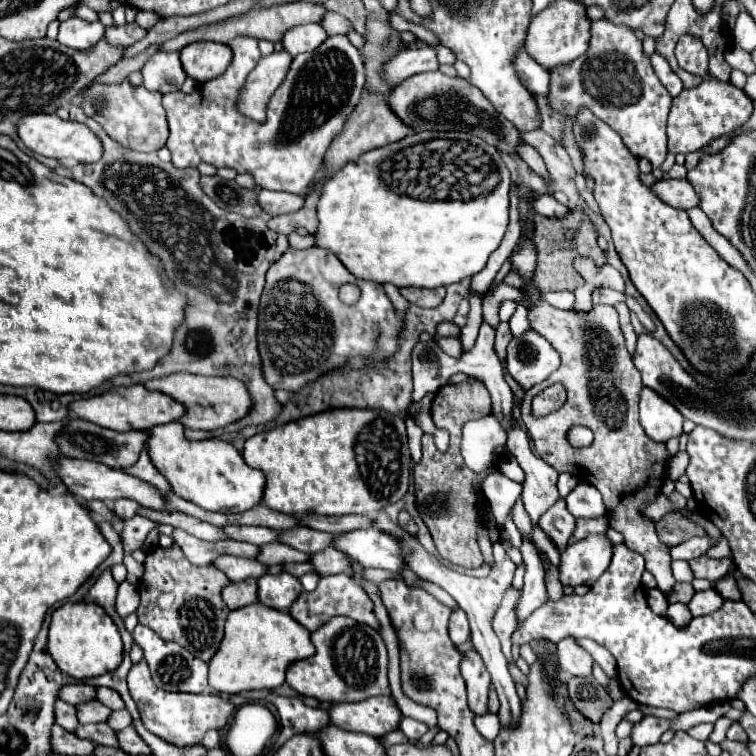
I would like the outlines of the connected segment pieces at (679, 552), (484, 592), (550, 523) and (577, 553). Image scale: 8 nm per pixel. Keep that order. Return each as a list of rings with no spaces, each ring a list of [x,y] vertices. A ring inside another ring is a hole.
[[[694,536],[694,538],[671,548],[670,555],[673,560],[690,561],[706,554],[706,550],[712,548],[714,544],[716,544],[716,540],[712,536]]]
[[[384,510],[378,512],[378,516],[374,518],[374,522],[376,522],[378,528],[382,528],[382,530],[386,530],[386,532],[394,532],[394,534],[402,540],[402,544],[406,544],[406,552],[410,552],[410,560],[406,560],[406,562],[408,562],[408,566],[410,566],[420,578],[424,578],[424,580],[428,580],[428,582],[434,582],[434,584],[438,584],[440,588],[444,588],[444,590],[458,602],[458,606],[466,612],[466,616],[468,616],[468,620],[470,620],[470,628],[472,628],[472,644],[474,644],[474,648],[480,652],[482,662],[484,662],[486,670],[490,672],[492,684],[494,684],[496,694],[498,694],[498,698],[500,698],[500,710],[498,710],[500,724],[502,724],[502,728],[516,728],[518,722],[520,722],[522,706],[520,706],[520,700],[518,700],[518,694],[516,694],[516,684],[514,684],[514,680],[512,680],[512,676],[510,676],[510,672],[508,672],[508,662],[506,662],[506,658],[504,658],[504,654],[502,654],[502,650],[500,650],[500,640],[498,640],[498,636],[496,636],[496,632],[494,632],[494,628],[492,628],[494,614],[496,614],[496,610],[498,610],[498,606],[500,606],[500,602],[502,602],[506,590],[510,588],[512,576],[514,576],[514,570],[516,570],[514,562],[506,556],[502,544],[498,544],[498,542],[494,544],[494,564],[492,564],[492,568],[490,568],[490,574],[488,574],[486,578],[472,578],[472,576],[466,576],[466,574],[460,574],[460,572],[454,572],[454,570],[450,570],[450,568],[446,568],[440,560],[436,560],[434,556],[430,556],[430,554],[420,546],[420,542],[418,542],[414,536],[410,536],[408,532],[404,532],[400,526],[392,524]]]
[[[560,498],[552,508],[548,508],[540,520],[538,526],[546,532],[546,536],[550,540],[554,540],[554,546],[558,550],[564,550],[568,546],[570,536],[574,534],[576,528],[576,518],[570,516],[570,512],[566,510],[566,502],[564,498]]]
[[[588,536],[570,544],[560,554],[560,582],[562,586],[592,586],[608,568],[612,558],[612,542],[602,536]]]

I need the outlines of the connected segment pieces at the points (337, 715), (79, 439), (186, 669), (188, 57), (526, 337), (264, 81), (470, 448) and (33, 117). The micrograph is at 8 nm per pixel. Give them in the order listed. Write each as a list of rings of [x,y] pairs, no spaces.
[[[372,696],[362,702],[332,704],[330,720],[348,732],[364,732],[376,738],[398,730],[402,712],[392,696]]]
[[[72,418],[58,436],[58,446],[60,446],[62,456],[78,458],[78,460],[86,458],[86,460],[102,462],[110,468],[128,468],[128,466],[136,464],[140,452],[146,448],[146,442],[148,442],[148,432],[144,432],[144,430],[116,432],[116,430],[102,428],[94,422],[88,422],[84,418]]]
[[[138,624],[132,632],[132,638],[142,646],[144,650],[144,658],[148,662],[150,674],[154,684],[158,684],[158,688],[166,690],[166,692],[208,692],[208,666],[204,660],[200,660],[198,656],[194,656],[188,648],[176,644],[176,642],[166,642],[162,640],[154,630]]]
[[[194,42],[180,50],[180,60],[184,72],[202,84],[220,76],[228,68],[232,50],[218,42]]]
[[[528,330],[520,338],[512,338],[506,352],[506,364],[516,382],[526,390],[542,380],[546,380],[560,366],[560,354],[550,348],[538,332]]]
[[[286,50],[272,52],[260,58],[240,94],[240,110],[244,112],[244,116],[256,122],[262,122],[266,118],[264,108],[268,104],[268,96],[272,96],[274,90],[282,84],[290,64],[292,56]]]
[[[494,416],[470,420],[462,432],[462,456],[466,466],[480,474],[494,464],[494,448],[506,444],[506,432]]]
[[[30,114],[18,122],[18,136],[34,154],[50,158],[74,158],[78,162],[92,164],[102,158],[102,142],[98,136],[80,122],[62,120],[56,114]]]

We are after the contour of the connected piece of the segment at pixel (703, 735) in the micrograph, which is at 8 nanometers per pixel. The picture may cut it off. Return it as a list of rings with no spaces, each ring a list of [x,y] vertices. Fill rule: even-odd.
[[[698,724],[698,726],[692,726],[692,728],[688,730],[688,734],[690,734],[692,738],[702,740],[702,742],[706,742],[706,740],[708,740],[710,732],[712,732],[712,724]]]

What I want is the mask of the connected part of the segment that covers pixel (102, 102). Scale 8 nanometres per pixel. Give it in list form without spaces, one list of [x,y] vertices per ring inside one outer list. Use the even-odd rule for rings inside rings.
[[[122,80],[120,84],[92,82],[80,94],[80,108],[124,148],[138,152],[158,152],[168,140],[168,122],[162,106],[162,94],[150,92],[144,86],[132,86],[128,80]]]

